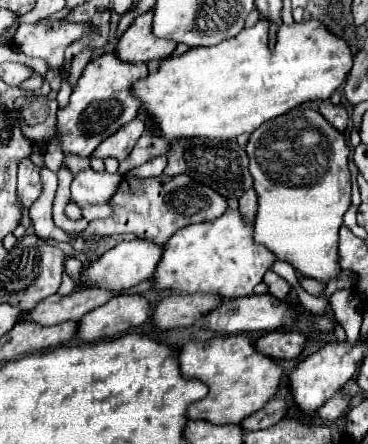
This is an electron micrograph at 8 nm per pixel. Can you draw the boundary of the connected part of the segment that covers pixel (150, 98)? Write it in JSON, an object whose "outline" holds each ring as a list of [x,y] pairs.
{"outline":[[[260,17],[254,27],[242,29],[234,39],[224,39],[214,47],[190,49],[180,57],[168,57],[160,63],[156,73],[134,85],[134,95],[142,99],[142,109],[158,123],[166,141],[178,137],[208,137],[208,139],[236,139],[242,133],[256,131],[264,121],[280,117],[294,107],[308,101],[326,101],[344,83],[352,69],[352,49],[348,43],[330,33],[318,19],[304,19],[292,25],[280,25],[276,31],[276,45],[268,45],[270,23]]]}

